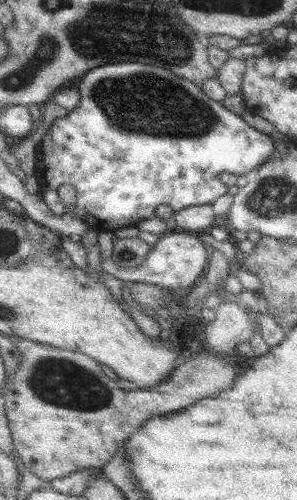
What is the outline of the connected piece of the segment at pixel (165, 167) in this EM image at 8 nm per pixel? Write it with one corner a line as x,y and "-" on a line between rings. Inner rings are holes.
116,62
90,70
89,74
76,84
76,86
81,86
81,104
75,110
70,111
68,115
57,117
47,131
42,145
38,150
37,167
39,168
37,168
36,177
44,199
58,215
69,212
69,209
67,209
67,206
61,200
61,196
59,196
59,188
67,183
74,185
77,188
77,202
73,213
79,215
83,220
89,222
89,224
92,224
92,228
98,233
105,231
115,233
116,230
121,228
136,226
141,220
155,218
157,216
157,208
161,204
170,206
175,212
185,210
185,208
189,208
190,206
214,204
221,197
229,194
230,187
219,178
219,174
226,172
237,176
246,175
251,177
263,165
272,160
278,146
271,135
253,128
243,116
235,114
224,103
214,99
204,87
173,72
173,70
163,68
163,66
145,64
144,62

